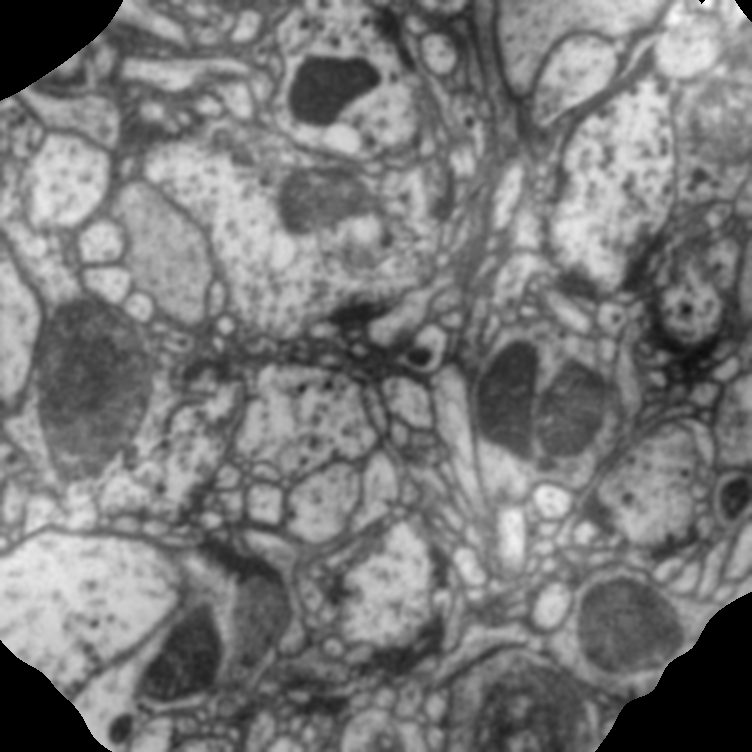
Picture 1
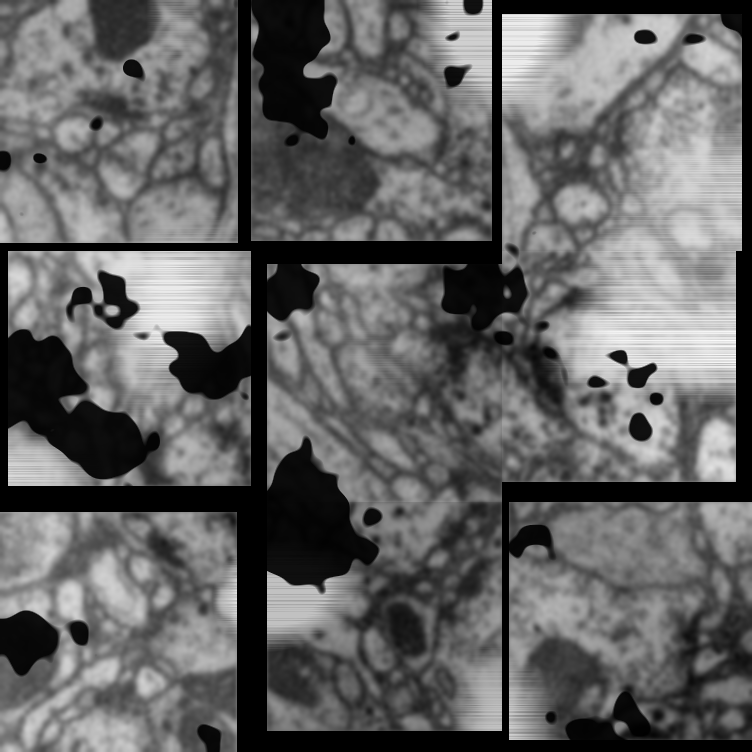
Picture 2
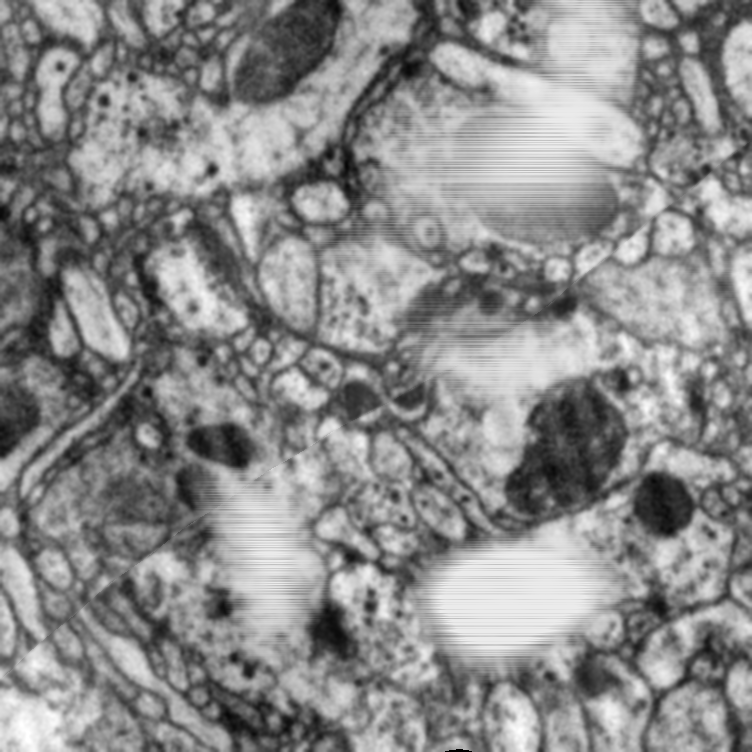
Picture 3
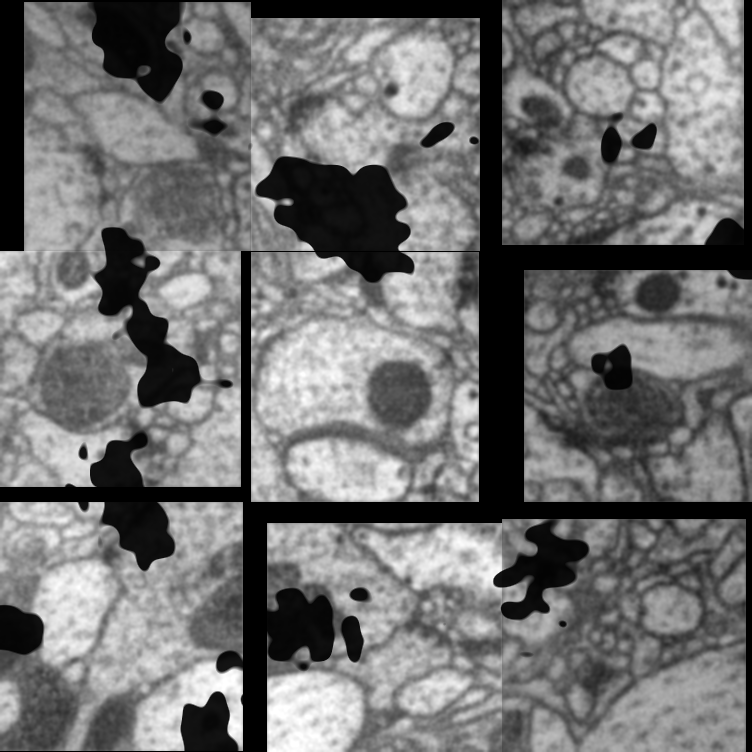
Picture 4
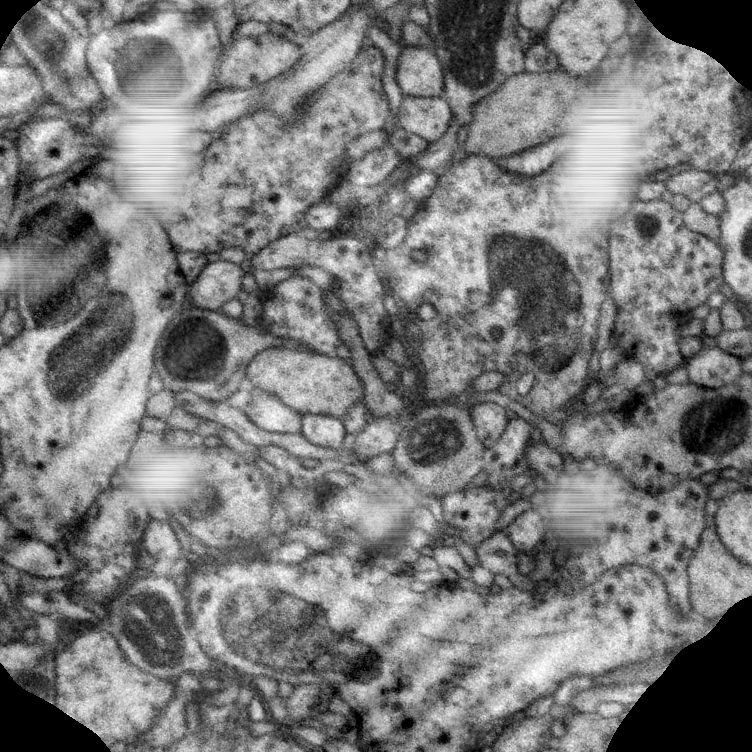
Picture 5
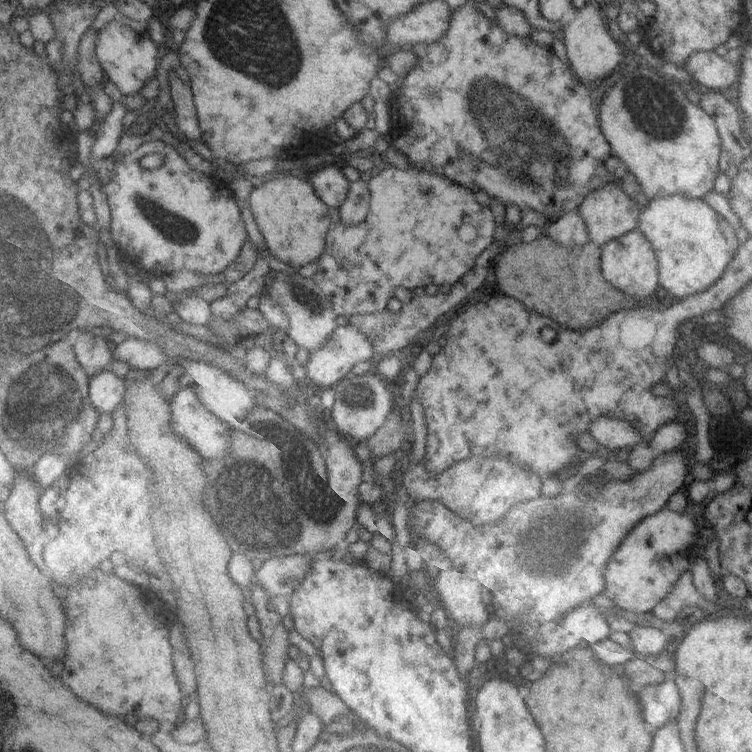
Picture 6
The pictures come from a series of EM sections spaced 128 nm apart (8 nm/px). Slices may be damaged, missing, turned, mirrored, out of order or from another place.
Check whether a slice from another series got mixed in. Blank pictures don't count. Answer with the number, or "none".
4

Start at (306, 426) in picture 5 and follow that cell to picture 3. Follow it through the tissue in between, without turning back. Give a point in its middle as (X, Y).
(291, 388)

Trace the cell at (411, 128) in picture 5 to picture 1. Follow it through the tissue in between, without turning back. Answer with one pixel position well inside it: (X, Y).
(111, 283)

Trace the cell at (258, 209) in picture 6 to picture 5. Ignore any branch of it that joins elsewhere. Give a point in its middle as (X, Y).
(308, 382)

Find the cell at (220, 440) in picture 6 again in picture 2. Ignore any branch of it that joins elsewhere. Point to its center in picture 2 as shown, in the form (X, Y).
(149, 683)

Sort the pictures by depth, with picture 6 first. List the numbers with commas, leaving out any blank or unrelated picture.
6, 1, 2, 3, 5

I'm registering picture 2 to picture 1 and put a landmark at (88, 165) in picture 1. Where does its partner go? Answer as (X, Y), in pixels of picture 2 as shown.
(727, 534)

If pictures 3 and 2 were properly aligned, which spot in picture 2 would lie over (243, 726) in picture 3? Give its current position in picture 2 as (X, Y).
(491, 501)

